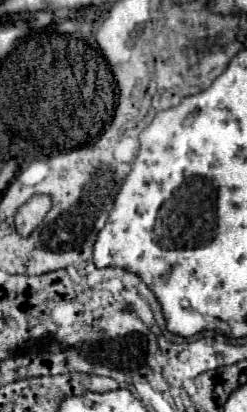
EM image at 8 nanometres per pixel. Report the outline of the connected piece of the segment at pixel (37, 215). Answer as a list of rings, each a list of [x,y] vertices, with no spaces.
[[[48,194],[32,196],[26,204],[22,204],[18,208],[18,214],[16,214],[16,230],[22,236],[28,236],[44,220],[44,216],[48,214],[50,208],[52,208],[52,198]]]

